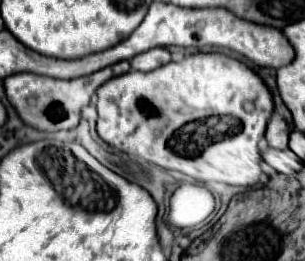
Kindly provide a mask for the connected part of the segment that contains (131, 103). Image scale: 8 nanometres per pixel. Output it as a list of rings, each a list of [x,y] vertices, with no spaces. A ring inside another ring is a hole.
[[[196,53],[196,55],[190,55],[186,57],[184,61],[180,63],[166,63],[150,73],[140,73],[140,71],[128,71],[124,75],[118,75],[118,77],[112,77],[110,81],[106,81],[106,85],[102,85],[98,91],[98,135],[112,147],[128,153],[128,155],[134,155],[134,157],[140,157],[140,159],[146,159],[154,165],[160,165],[164,169],[174,169],[174,171],[182,171],[190,177],[196,177],[204,183],[208,181],[220,181],[220,183],[228,183],[228,185],[242,185],[242,187],[252,187],[260,181],[260,149],[258,149],[258,143],[260,139],[264,137],[264,131],[266,131],[266,125],[268,125],[268,119],[270,119],[270,113],[274,109],[274,103],[272,103],[272,95],[270,91],[266,89],[264,81],[252,71],[248,69],[244,63],[232,59],[232,57],[226,57],[222,53]]]

